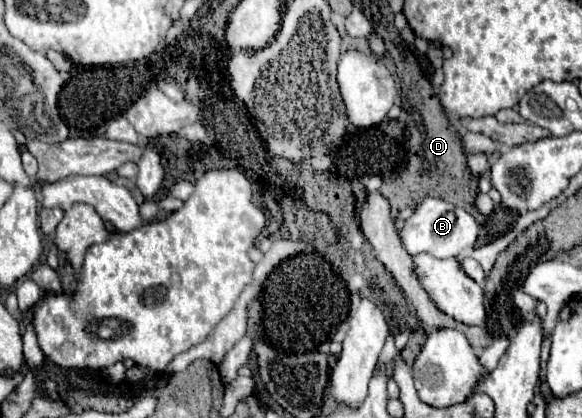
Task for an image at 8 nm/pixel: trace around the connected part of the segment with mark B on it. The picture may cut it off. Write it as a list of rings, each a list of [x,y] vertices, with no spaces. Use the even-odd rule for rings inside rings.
[[[429,197],[405,221],[405,227],[401,231],[401,241],[409,255],[431,251],[431,255],[439,255],[439,259],[445,259],[445,257],[461,255],[465,247],[473,247],[477,239],[477,231],[479,231],[479,223],[465,209],[459,209],[439,197],[437,199]]]

